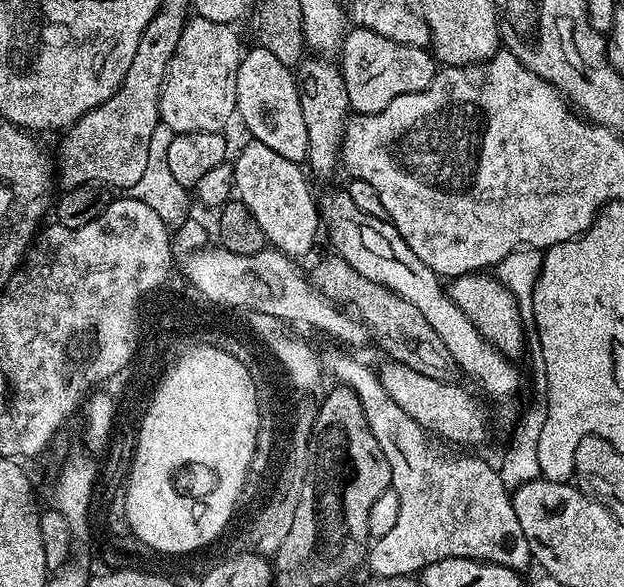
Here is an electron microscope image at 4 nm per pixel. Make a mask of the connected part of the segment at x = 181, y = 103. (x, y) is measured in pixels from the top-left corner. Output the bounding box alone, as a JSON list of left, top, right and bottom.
[159,16,243,134]

